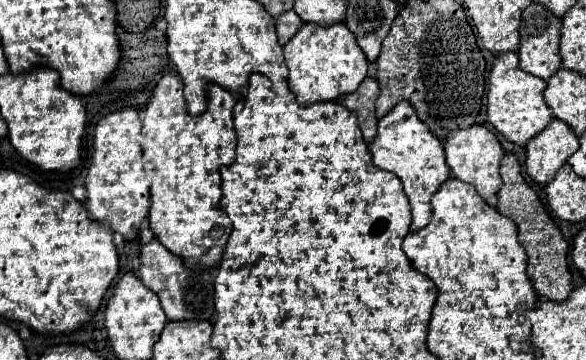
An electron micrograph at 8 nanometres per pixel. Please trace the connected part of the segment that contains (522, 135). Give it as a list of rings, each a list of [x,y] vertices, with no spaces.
[[[506,52],[500,54],[494,62],[494,68],[490,72],[490,88],[488,88],[488,122],[510,142],[518,146],[526,146],[528,140],[532,140],[536,134],[540,134],[552,116],[552,110],[544,102],[544,90],[546,82],[540,78],[532,78],[524,70],[520,70],[518,54]]]

